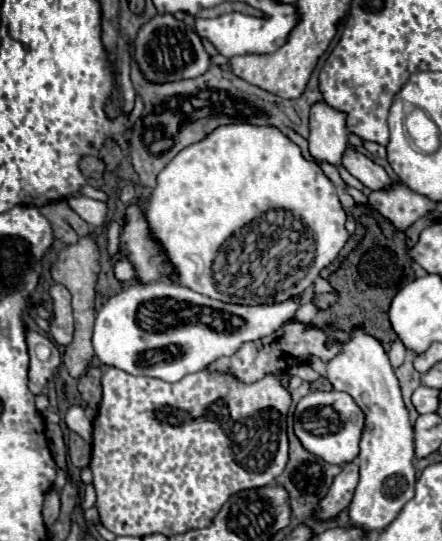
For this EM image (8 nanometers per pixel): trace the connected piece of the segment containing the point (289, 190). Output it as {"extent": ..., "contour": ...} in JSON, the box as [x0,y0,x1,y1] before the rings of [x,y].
{"extent":[146,124,348,304],"contour":[[[252,124],[218,126],[204,140],[186,146],[158,174],[158,186],[154,188],[154,192],[150,196],[146,218],[148,218],[148,224],[152,226],[152,234],[156,234],[156,238],[160,238],[160,244],[168,250],[168,258],[172,258],[172,264],[176,266],[176,278],[172,278],[176,284],[188,286],[188,288],[192,288],[204,296],[210,296],[214,300],[236,302],[236,304],[284,302],[284,298],[290,298],[292,294],[302,294],[318,278],[320,270],[326,268],[330,262],[334,262],[334,258],[340,254],[340,250],[344,248],[344,244],[348,240],[348,232],[344,228],[346,212],[338,200],[336,186],[326,178],[326,174],[322,172],[322,168],[316,162],[308,162],[302,156],[300,148],[274,126],[252,126]]]}

